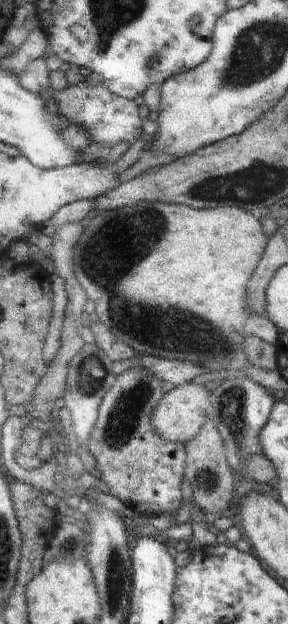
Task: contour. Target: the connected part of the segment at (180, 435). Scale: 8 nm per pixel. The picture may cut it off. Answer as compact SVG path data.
M189 381L182 386L175 386L173 390L165 393L159 405L152 414L155 431L166 441L176 441L183 446L194 438L206 422L210 420L211 397L203 384Z

